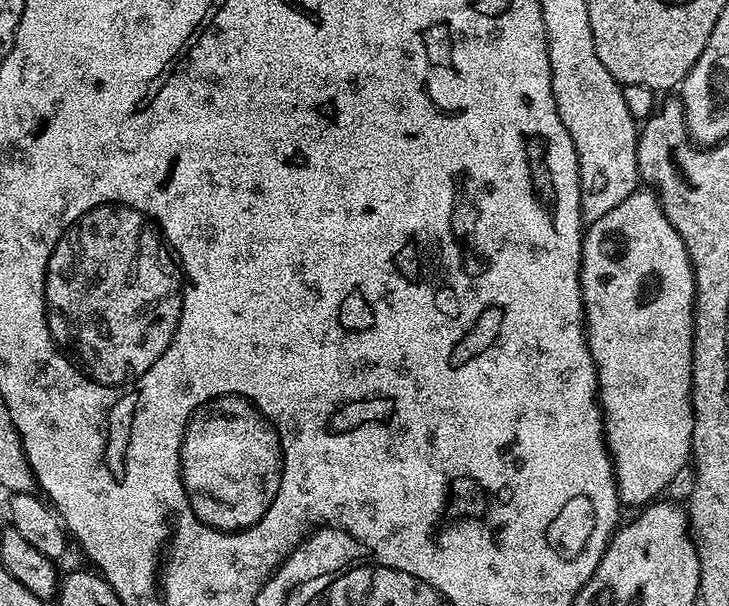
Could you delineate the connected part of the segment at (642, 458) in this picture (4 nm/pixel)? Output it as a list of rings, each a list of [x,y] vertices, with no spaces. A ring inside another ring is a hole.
[[[637,190],[626,198],[626,202],[614,206],[610,214],[602,214],[602,218],[591,221],[584,232],[582,246],[582,262],[580,263],[580,289],[584,303],[584,331],[588,333],[588,349],[596,363],[596,383],[600,410],[604,413],[604,441],[608,444],[608,455],[612,457],[616,469],[616,489],[620,495],[621,505],[651,504],[663,497],[668,491],[674,474],[689,463],[692,448],[692,331],[694,330],[694,298],[696,283],[694,270],[690,262],[690,254],[674,226],[660,209],[660,202],[652,190]]]

